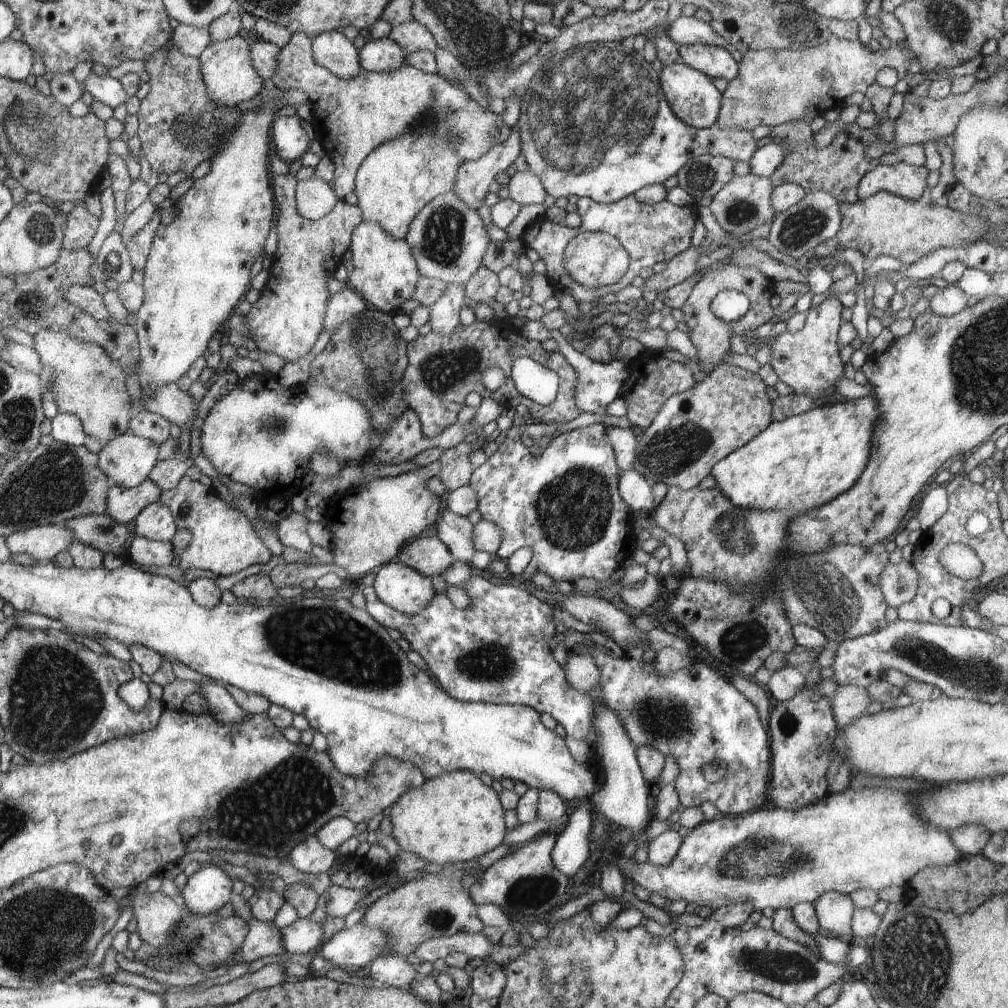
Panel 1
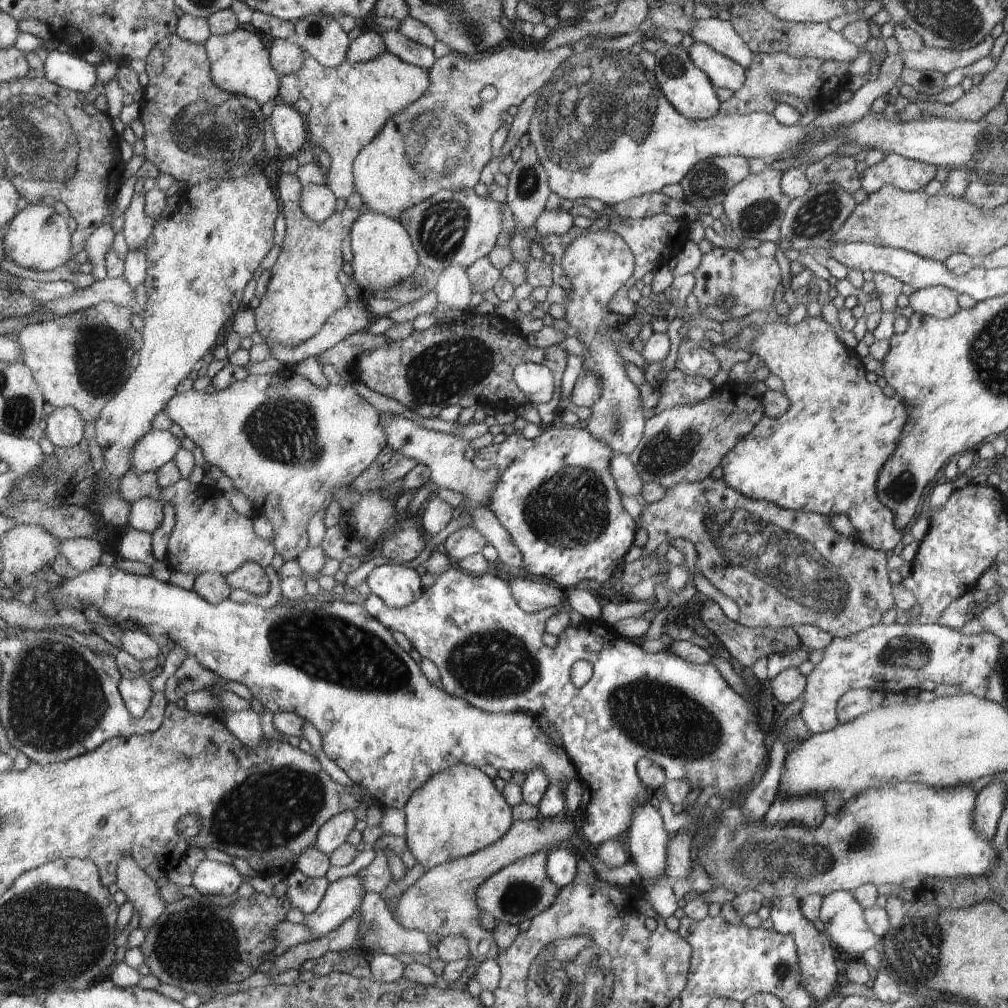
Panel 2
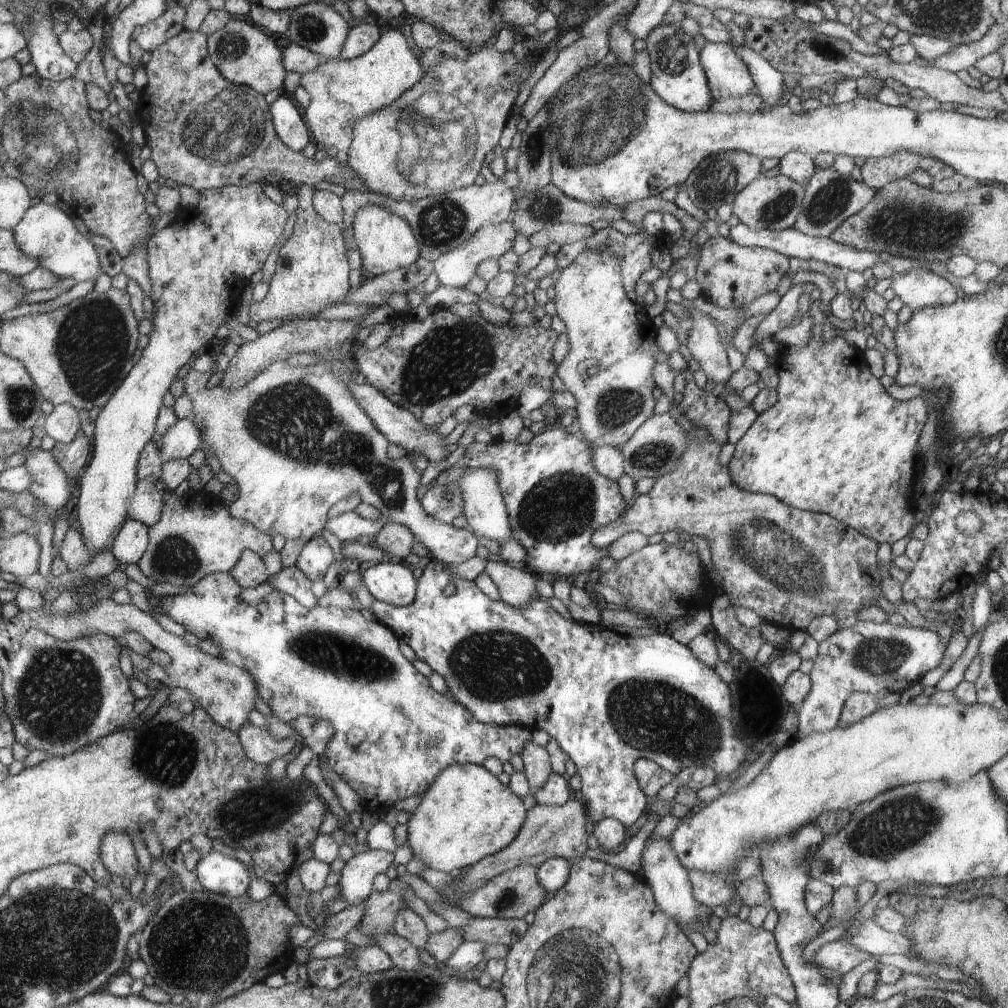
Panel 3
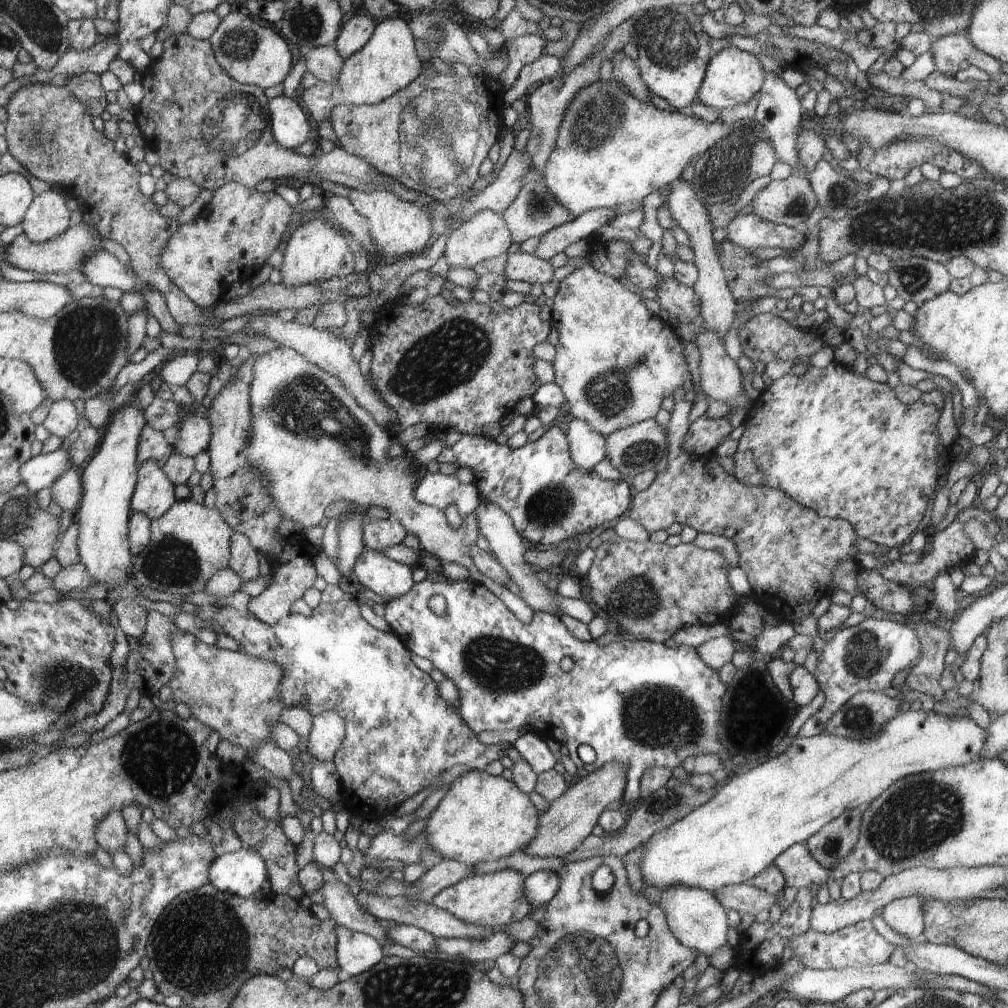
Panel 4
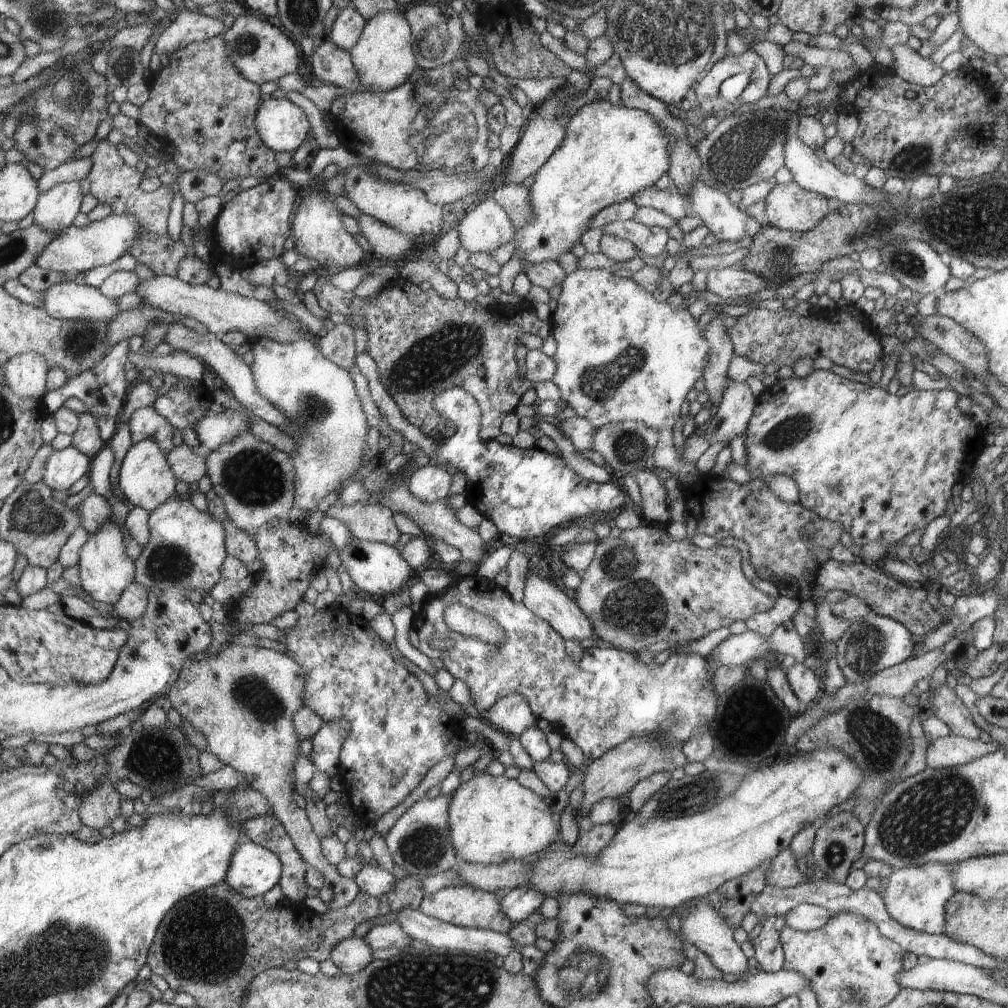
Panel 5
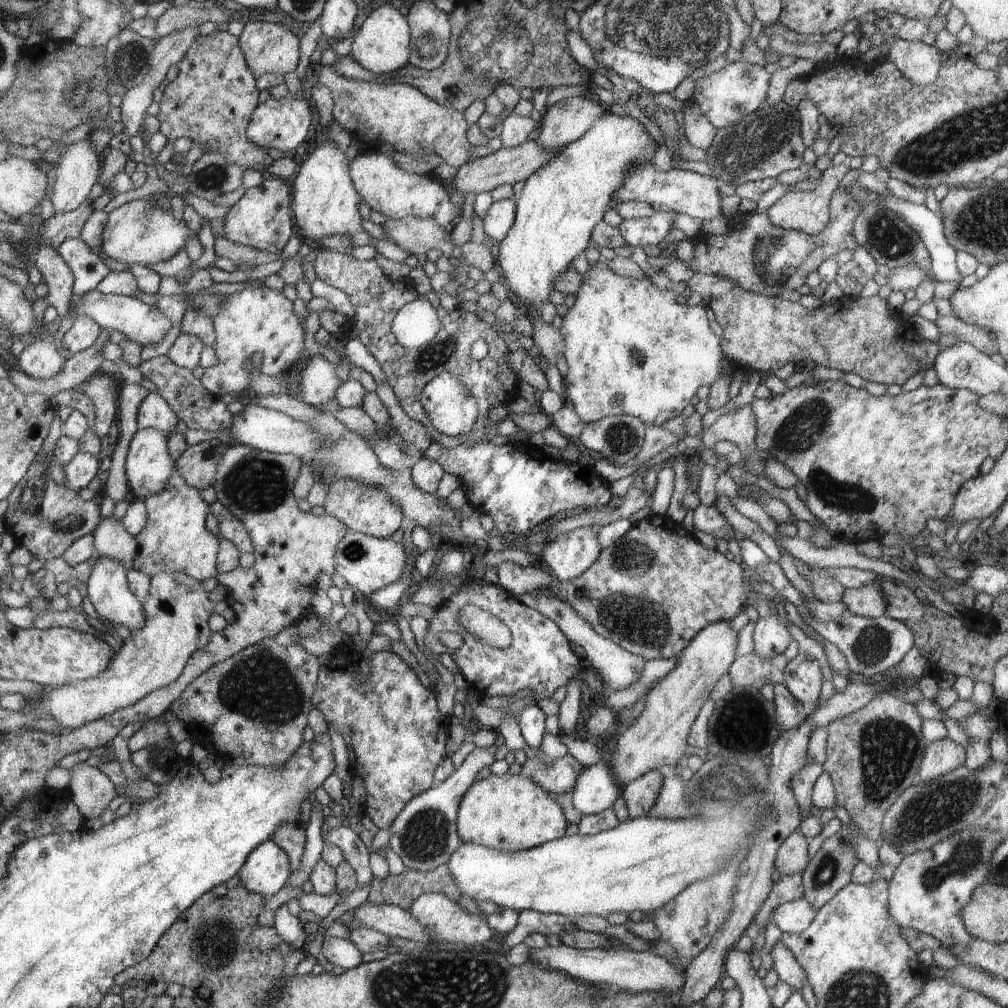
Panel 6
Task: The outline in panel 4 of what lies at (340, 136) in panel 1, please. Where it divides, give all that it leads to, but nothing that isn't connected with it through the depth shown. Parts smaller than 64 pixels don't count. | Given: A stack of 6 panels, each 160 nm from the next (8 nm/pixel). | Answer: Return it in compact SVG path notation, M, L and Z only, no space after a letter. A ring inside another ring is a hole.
M396 16L396 20L382 19L380 23L378 22L378 26L367 45L358 53L344 59L340 74L330 82L318 81L311 88L305 88L302 92L302 100L308 107L308 112L314 117L314 122L320 124L325 120L331 120L333 110L340 105L375 105L398 93L399 90L406 88L421 75L423 65L424 62L418 56L410 26L404 20L400 20L398 16Z

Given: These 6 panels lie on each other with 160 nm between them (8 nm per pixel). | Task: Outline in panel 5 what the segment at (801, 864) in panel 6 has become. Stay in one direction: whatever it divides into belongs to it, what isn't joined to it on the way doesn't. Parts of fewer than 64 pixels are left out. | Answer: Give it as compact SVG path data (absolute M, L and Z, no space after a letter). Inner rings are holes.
M785 848L777 854L768 864L765 872L765 882L781 889L787 889L799 884L810 882L806 875L798 871L797 860L793 857L792 851Z

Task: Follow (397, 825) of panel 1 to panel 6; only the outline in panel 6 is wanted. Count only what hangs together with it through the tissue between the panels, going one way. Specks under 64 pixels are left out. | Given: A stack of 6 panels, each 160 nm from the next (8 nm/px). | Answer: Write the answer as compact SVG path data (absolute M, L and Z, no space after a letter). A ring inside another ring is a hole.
M491 773L486 779L474 781L460 801L458 812L458 833L460 842L488 846L499 851L516 852L536 848L545 842L566 836L566 818L558 800L550 798L549 792L542 790L531 778L522 775Z

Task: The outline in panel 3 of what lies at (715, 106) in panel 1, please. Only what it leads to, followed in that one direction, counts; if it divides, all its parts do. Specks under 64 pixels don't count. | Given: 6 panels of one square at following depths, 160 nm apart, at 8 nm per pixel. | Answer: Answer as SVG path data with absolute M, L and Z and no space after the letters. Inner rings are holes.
M661 23L652 30L647 38L647 49L651 56L651 70L654 70L650 84L659 94L659 97L681 111L688 111L689 113L708 111L708 108L712 106L712 94L707 82L707 73L703 69L702 59L699 57L703 51L700 46L696 46L696 42L693 42L693 36L685 35L681 30L674 29L673 24Z

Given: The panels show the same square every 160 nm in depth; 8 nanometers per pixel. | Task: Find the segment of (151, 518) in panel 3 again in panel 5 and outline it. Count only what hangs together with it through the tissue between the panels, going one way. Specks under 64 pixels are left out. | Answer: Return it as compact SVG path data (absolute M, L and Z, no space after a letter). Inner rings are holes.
M144 438L141 442L132 444L122 460L122 468L120 468L118 478L120 479L118 484L121 489L121 497L128 500L130 504L134 504L135 507L144 508L148 513L177 494L178 481L170 464L168 464L168 458L152 438Z

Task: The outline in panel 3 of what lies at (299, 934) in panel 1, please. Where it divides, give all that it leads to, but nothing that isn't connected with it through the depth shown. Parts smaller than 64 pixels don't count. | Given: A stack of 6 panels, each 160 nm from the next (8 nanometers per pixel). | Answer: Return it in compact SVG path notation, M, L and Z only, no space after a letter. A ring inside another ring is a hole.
M371 848L354 855L340 872L339 897L346 901L346 908L359 905L372 894L373 882L392 864L394 855L388 851Z

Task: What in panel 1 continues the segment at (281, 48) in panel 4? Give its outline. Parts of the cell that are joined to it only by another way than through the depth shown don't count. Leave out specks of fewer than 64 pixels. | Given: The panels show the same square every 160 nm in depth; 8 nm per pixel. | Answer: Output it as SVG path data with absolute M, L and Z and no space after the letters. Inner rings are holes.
M236 35L226 41L210 43L199 56L198 59L202 63L205 93L215 103L236 107L240 102L248 102L256 98L256 94L260 94L264 80L254 67L251 48L252 43L248 38Z

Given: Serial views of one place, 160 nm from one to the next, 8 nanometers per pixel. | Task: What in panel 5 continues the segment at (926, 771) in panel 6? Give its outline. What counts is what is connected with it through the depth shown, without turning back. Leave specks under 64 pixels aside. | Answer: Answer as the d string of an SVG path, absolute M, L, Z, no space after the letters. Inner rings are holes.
M950 734L928 742L926 766L934 770L952 768L972 762L1004 747L994 739L984 742L980 739L966 739Z

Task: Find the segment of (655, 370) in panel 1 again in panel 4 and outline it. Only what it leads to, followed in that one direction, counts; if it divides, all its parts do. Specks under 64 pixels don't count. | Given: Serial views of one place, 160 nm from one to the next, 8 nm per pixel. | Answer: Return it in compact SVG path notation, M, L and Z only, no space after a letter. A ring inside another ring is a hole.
M705 414L691 423L683 446L687 451L697 455L712 454L722 440L727 440L732 430L727 417L713 419Z

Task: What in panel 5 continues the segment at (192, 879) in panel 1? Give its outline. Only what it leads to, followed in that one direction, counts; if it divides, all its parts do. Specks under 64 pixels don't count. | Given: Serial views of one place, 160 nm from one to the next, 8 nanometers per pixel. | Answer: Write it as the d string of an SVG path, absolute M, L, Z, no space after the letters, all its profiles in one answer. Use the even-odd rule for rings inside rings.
M254 842L236 849L226 878L228 886L240 895L263 897L283 877L283 863L278 855Z

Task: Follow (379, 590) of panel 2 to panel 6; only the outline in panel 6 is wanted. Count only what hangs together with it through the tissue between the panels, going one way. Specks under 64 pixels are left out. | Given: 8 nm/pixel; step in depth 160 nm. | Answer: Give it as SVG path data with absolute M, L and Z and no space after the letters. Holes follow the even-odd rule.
M347 531L346 536L339 542L336 550L338 578L346 582L368 599L369 595L392 582L397 581L406 566L406 550L402 543L396 544L392 539L379 539L354 531Z

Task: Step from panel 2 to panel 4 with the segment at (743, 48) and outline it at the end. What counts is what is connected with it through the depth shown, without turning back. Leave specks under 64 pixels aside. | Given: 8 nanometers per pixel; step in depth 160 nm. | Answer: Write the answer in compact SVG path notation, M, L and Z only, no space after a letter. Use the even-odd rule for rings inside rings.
M766 72L763 78L762 88L759 90L759 102L754 118L762 126L764 132L768 135L777 154L777 160L789 164L793 170L799 163L796 143L797 136L800 134L800 123L804 118L804 109L800 106L800 101L796 91L772 72Z

